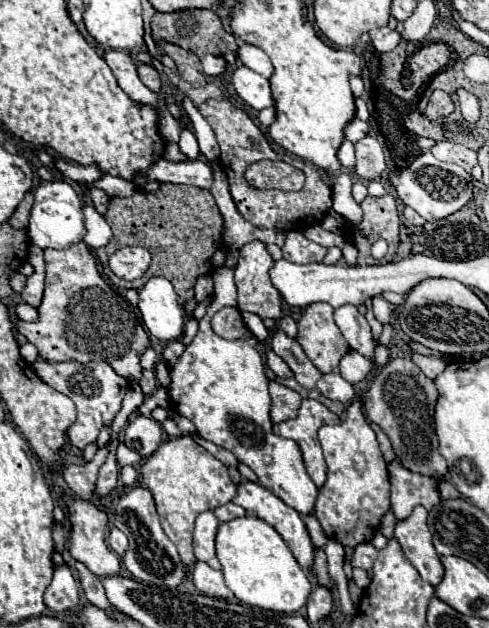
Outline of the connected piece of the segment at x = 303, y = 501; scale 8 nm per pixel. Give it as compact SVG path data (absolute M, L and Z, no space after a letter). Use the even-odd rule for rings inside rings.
M220 267L214 271L214 301L200 321L198 333L194 341L184 349L176 365L170 367L170 403L180 415L196 425L198 435L232 451L238 461L246 463L258 475L260 485L264 485L284 503L288 503L288 507L294 507L294 511L298 511L302 517L314 515L318 487L306 473L298 443L272 433L272 421L268 415L268 377L264 375L262 357L256 351L258 341L228 341L218 337L210 327L212 315L226 305L236 305L234 271L228 267ZM264 457L270 457L270 463L266 463Z

